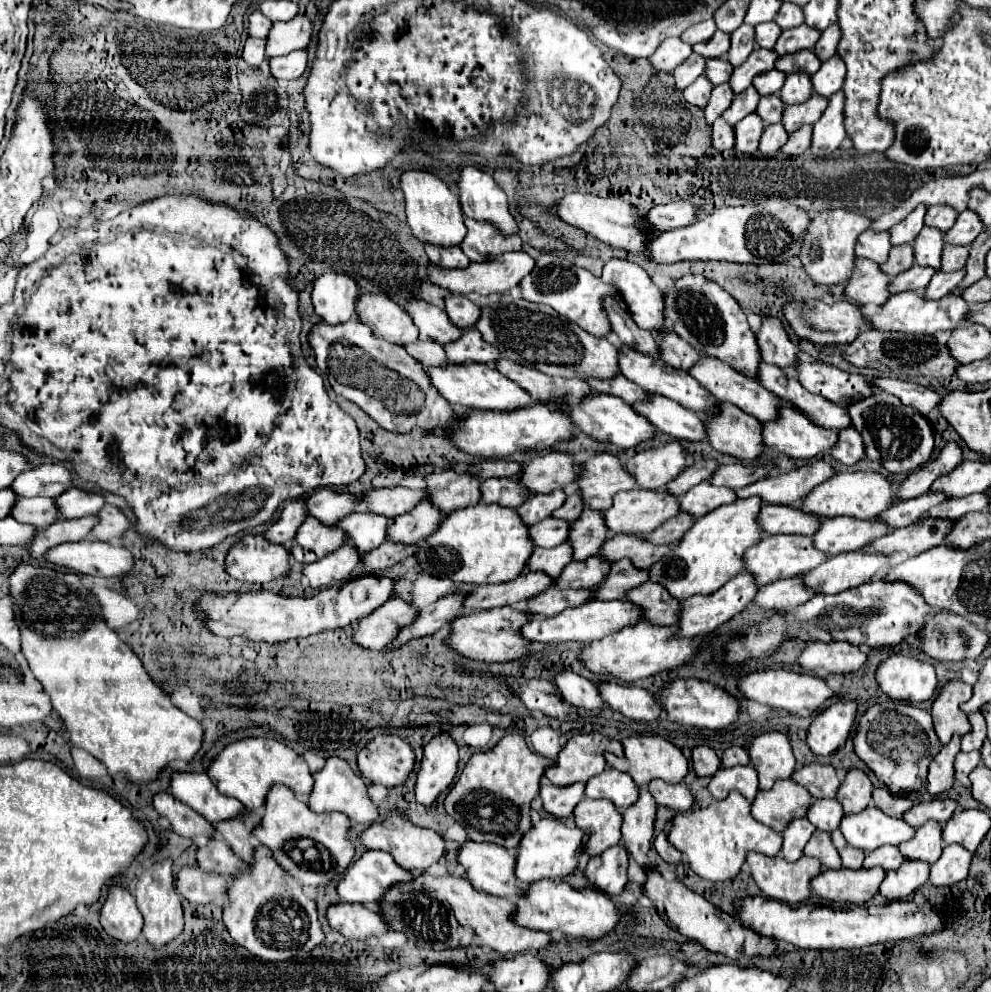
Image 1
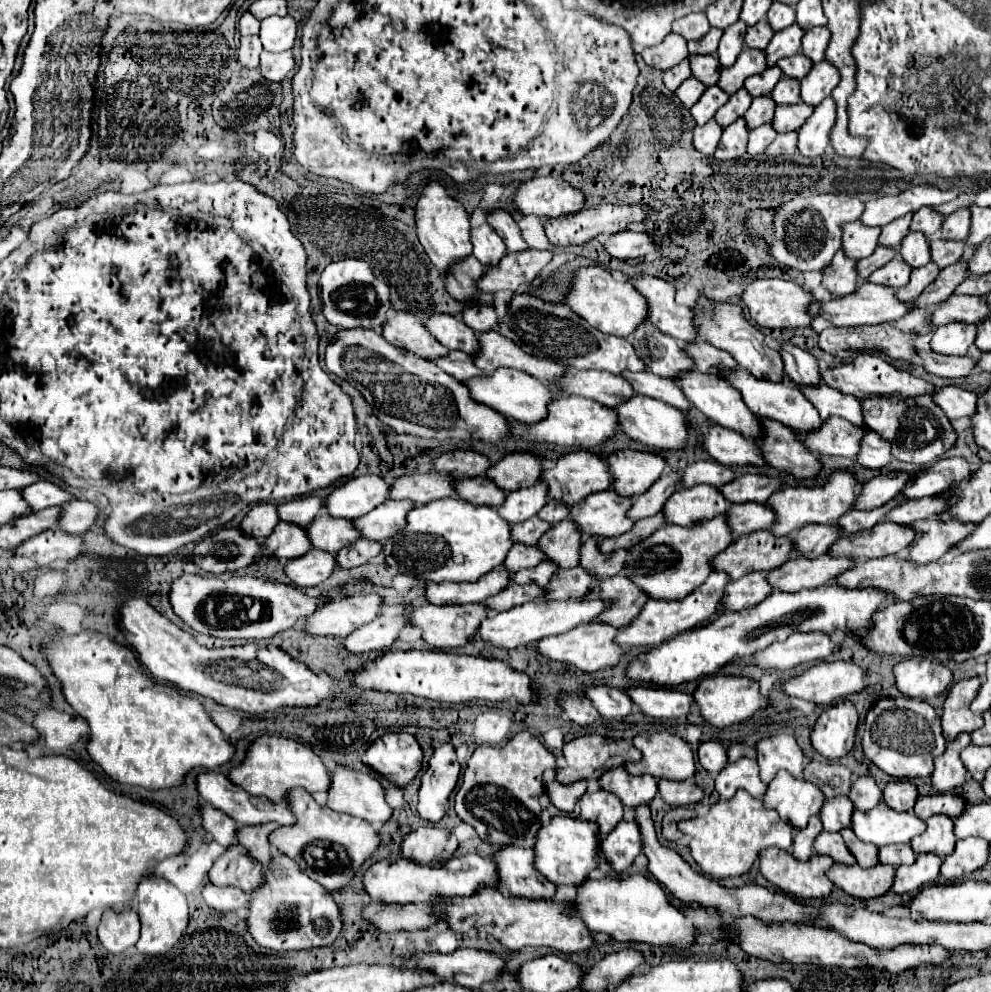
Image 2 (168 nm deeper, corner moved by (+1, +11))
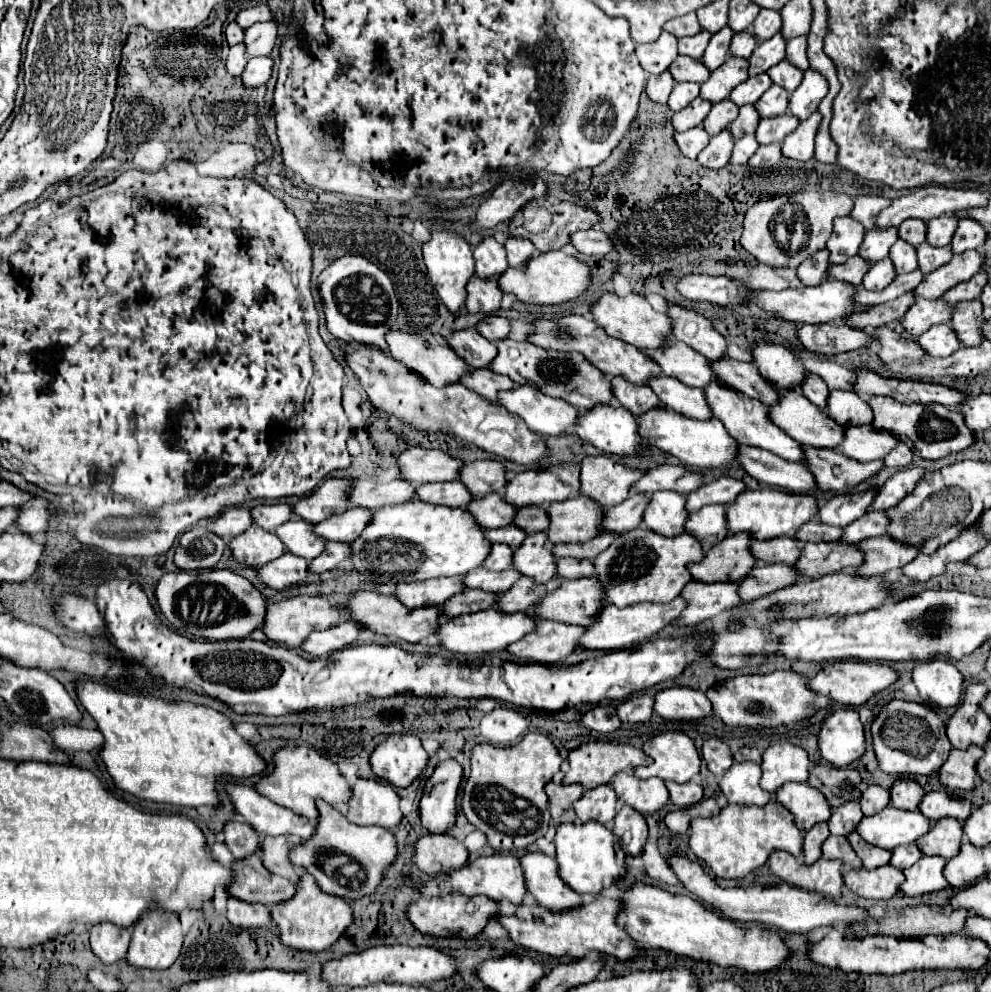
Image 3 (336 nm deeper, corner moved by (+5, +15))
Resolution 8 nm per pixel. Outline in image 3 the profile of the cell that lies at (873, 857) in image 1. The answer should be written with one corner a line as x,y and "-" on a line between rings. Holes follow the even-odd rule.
906,844
906,846
898,846
892,850
892,860
890,864
904,870
908,866
912,866
916,860
922,858
922,852
918,850
916,844

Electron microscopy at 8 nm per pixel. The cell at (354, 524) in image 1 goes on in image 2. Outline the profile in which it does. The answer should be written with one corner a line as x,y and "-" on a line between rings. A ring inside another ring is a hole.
320,514
306,526
306,536
310,536
312,548
322,548
324,552
336,554
346,544
352,544
360,538
350,520
332,518
328,514

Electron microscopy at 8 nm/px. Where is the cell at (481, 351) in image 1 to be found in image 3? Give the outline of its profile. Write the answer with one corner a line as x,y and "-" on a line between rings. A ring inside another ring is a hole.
504,338
498,342
498,354
490,362
490,370
496,374
504,374
518,384
534,384
544,394
562,398
574,408
578,408
580,412
588,412
594,404
600,404
600,402
608,404
614,396
610,396
610,384
606,384
604,374
598,372
592,364
588,364
590,368
586,372
580,370
586,364
588,362
584,360
584,356
578,356
578,352
564,354
564,352
544,350
528,342
514,342
510,338

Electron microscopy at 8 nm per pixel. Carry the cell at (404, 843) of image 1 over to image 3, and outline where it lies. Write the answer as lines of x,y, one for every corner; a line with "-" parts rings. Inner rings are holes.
424,834
414,844
414,860
426,874
450,872
468,862
468,850
450,834

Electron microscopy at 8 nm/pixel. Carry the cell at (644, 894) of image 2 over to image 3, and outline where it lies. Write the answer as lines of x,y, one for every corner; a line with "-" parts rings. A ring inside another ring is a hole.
636,882
620,894
622,912
618,912
618,926
634,940
644,940
650,948
662,948
694,960
708,960
718,966
736,966
746,972
768,972
780,966
788,950
780,936
760,928
742,932
738,924
728,918
720,918
712,910
706,910
692,896
680,896
662,888

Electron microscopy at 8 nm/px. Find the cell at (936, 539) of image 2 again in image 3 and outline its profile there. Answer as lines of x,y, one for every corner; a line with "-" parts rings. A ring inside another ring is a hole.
890,536
862,540
858,548
864,552
864,564
856,570
862,572
862,576
882,576
892,568
902,568
922,552
922,546
898,542

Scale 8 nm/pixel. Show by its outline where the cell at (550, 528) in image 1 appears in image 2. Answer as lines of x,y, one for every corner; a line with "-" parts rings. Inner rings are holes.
532,516
526,522
520,522
520,524
510,526
510,536
512,536
514,542
520,542
520,544
536,544
540,540
540,536
548,528
550,528
548,522
540,520
538,516

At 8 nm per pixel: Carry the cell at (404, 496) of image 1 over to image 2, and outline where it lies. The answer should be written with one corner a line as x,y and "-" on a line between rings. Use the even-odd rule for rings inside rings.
364,474
350,478
346,484
336,486
324,500
324,506
332,518
354,520
368,514
372,508
382,504
388,496
390,484
376,474

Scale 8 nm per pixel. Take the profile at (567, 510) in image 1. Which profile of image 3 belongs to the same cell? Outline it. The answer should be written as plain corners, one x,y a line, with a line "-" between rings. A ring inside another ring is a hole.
522,506
522,508
518,508
514,524
524,524
526,532
532,534
536,530
538,532
546,530
550,524
550,516
548,516
548,510
542,506

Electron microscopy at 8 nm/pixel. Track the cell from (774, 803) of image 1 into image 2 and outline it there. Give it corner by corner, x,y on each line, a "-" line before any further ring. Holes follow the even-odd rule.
784,770
776,774
764,796
764,806
776,810
780,818
794,828
806,828
810,816
818,814
822,804
824,796
814,784
794,778

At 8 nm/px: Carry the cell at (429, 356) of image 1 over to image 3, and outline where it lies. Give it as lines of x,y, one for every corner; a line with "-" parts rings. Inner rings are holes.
474,368
468,376
462,376
460,382
466,388
470,388
470,390
482,394
482,396
486,396
490,402
496,402
498,390
506,390
506,388
514,386
514,382
510,378
498,376
498,374
490,372
490,370
486,370
486,368

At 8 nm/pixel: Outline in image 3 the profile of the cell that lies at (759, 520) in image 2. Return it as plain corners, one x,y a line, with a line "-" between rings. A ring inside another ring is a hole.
710,504
690,514
690,520
686,522
686,532
694,532
694,536
698,536
704,544
718,544
728,534
726,506

